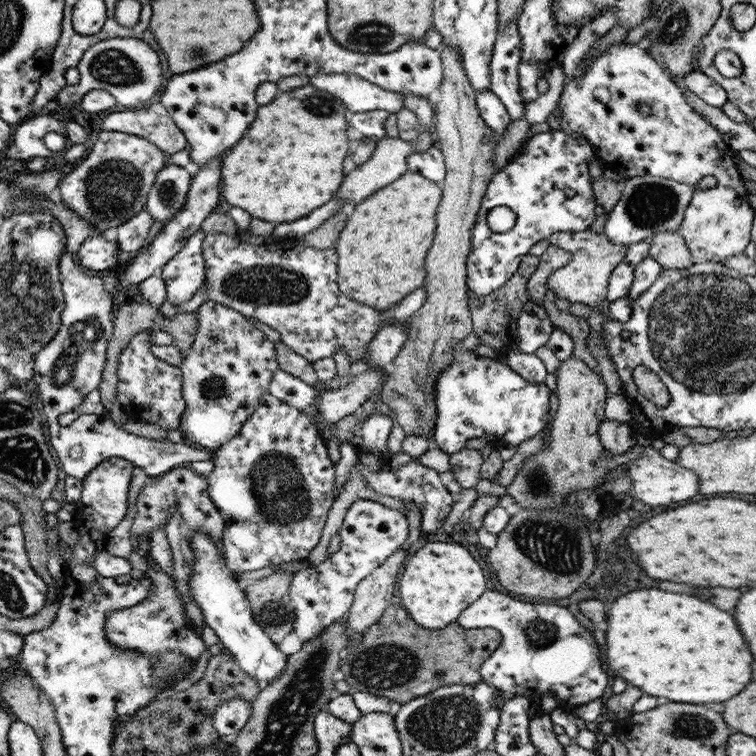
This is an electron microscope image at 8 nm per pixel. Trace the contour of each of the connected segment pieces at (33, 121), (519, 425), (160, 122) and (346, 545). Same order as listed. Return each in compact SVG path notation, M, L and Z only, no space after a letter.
M48 112L34 114L20 122L12 144L6 150L6 156L18 161L32 160L36 157L55 157L59 153L46 147L44 136L47 132L65 135L64 122L65 120L51 116Z
M461 345L454 348L452 362L436 380L434 446L449 455L462 450L466 441L485 438L491 444L515 446L546 428L551 390L545 383L532 383L512 370L504 360L484 358Z
M162 103L112 111L102 121L102 128L104 131L122 131L126 134L140 135L160 147L168 156L184 148L189 149L184 133L174 123L174 119Z
M358 499L346 511L340 530L339 551L314 568L295 572L290 585L290 598L296 612L294 630L302 643L320 636L324 628L345 622L352 606L358 583L398 551L408 537L406 511L394 510L372 499Z

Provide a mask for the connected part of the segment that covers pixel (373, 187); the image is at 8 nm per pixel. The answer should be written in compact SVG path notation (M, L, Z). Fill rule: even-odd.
M384 136L384 138L380 139L380 142L376 144L376 148L374 148L374 152L372 152L372 159L368 160L368 163L362 164L360 168L352 170L352 172L346 176L346 180L344 180L344 184L340 186L336 198L340 198L344 204L356 206L360 200L364 200L366 196L370 196L372 192L389 186L391 182L401 178L405 174L405 171L408 170L408 154L414 150L415 141L402 140L401 136L395 138Z

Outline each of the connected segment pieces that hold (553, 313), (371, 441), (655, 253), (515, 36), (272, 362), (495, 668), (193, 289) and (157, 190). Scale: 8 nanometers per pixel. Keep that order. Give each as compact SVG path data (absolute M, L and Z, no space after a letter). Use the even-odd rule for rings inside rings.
M547 284L545 294L543 306L546 309L548 319L550 319L557 330L560 330L566 336L572 337L574 342L572 355L580 358L590 369L597 372L598 364L587 346L587 336L590 333L587 320L582 317L573 316L569 311L563 312L559 310L555 305L557 296L548 288Z
M380 412L372 413L357 429L362 437L363 448L375 455L388 455L388 437L392 430L393 419Z
M665 231L651 237L648 254L666 270L684 270L696 263L686 241L678 232Z
M518 17L500 29L490 62L490 90L504 103L512 121L525 118L526 108L520 95L518 67L522 61L522 37L518 33Z
M212 300L202 304L196 313L200 326L179 366L186 401L180 430L188 443L217 450L237 436L258 399L268 393L274 371L280 366L274 343L243 314Z
M486 590L456 621L462 628L492 628L501 634L500 646L479 669L481 681L500 691L499 708L506 700L522 694L531 701L551 694L558 701L558 708L576 708L604 697L612 684L596 640L566 607L523 602Z
M202 229L196 232L157 273L166 281L166 302L173 306L189 300L205 282L206 262L202 257L204 238Z
M167 163L167 166L160 170L155 184L150 190L148 200L145 202L145 210L150 213L153 222L160 222L164 228L175 218L174 214L178 214L180 210L184 209L192 181L193 176L175 164Z

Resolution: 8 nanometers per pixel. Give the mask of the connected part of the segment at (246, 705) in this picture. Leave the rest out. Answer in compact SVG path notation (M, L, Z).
M242 697L222 702L211 715L212 727L220 737L233 739L247 726L252 717L252 710L253 704Z

